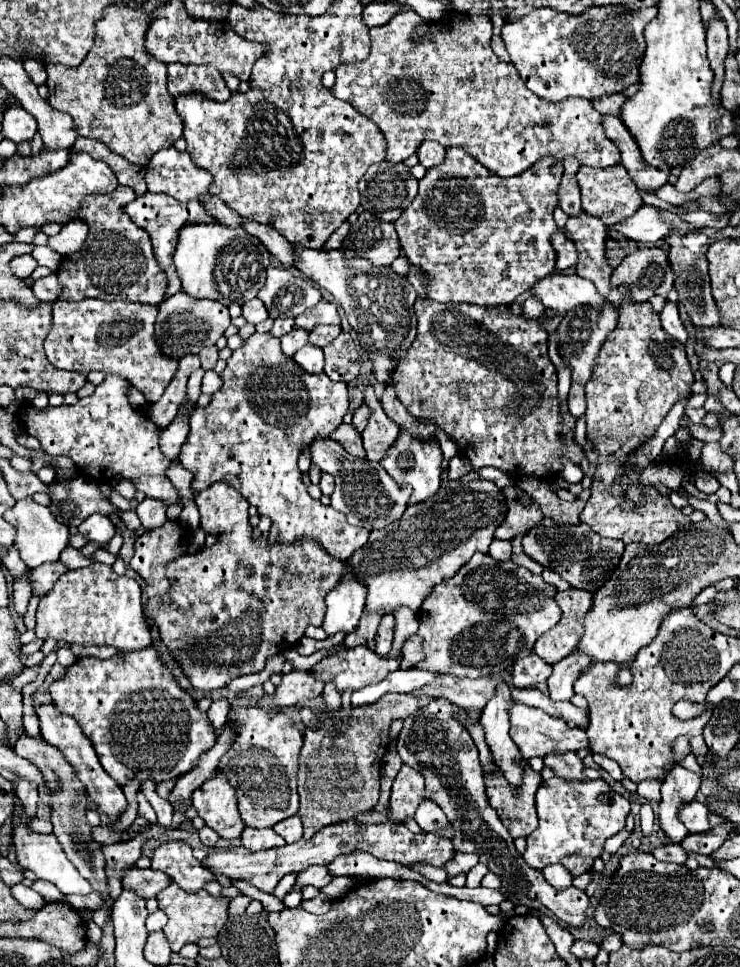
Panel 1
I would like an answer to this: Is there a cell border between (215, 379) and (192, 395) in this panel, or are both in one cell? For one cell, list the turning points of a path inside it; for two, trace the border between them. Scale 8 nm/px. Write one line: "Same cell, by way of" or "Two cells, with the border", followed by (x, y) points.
Two cells, with the border (202, 394), (201, 385), (203, 382), (203, 375), (205, 375), (206, 372)

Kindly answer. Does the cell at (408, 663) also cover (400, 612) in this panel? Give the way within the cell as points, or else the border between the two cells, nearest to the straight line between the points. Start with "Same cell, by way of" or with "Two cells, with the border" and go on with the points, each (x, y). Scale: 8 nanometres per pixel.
Two cells, with the border (401, 654), (406, 638), (413, 636), (416, 632), (418, 632)

